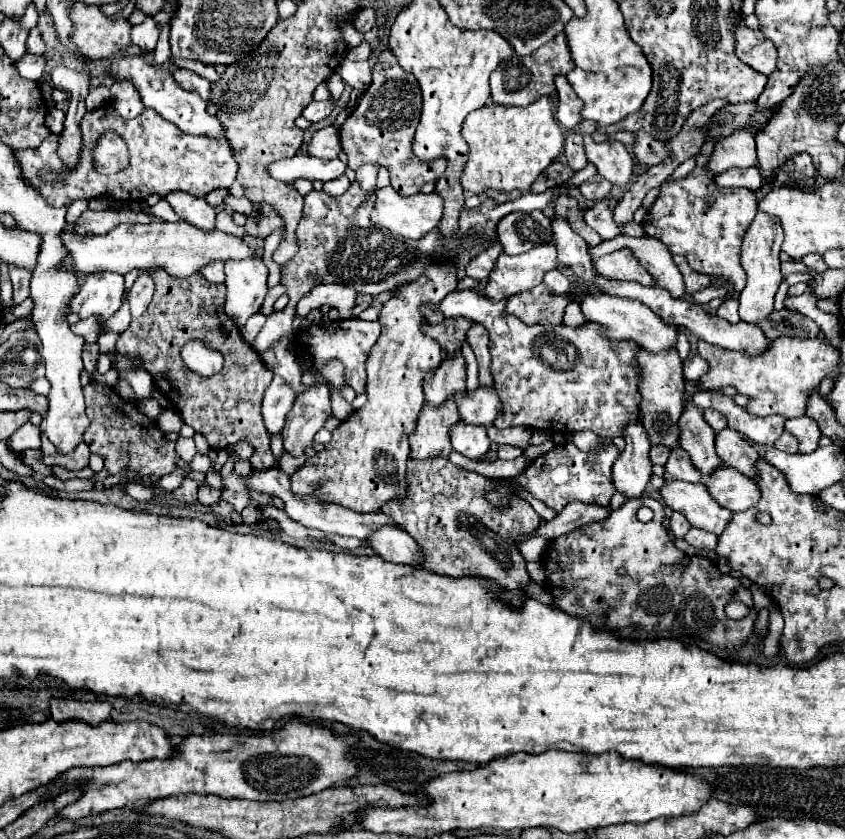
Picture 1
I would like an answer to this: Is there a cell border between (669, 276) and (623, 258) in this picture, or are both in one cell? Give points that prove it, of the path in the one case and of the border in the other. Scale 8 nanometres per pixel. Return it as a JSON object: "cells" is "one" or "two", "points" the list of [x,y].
{"cells":"two","points":[[593,258],[629,247],[634,252],[634,255],[636,255],[637,260],[640,261],[646,268],[646,271],[652,276],[654,280],[653,286]]}

